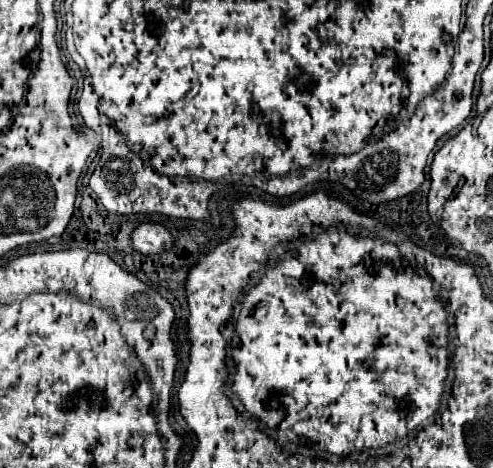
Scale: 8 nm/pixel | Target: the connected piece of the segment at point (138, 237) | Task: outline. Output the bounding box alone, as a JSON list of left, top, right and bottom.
[131,223,173,255]

